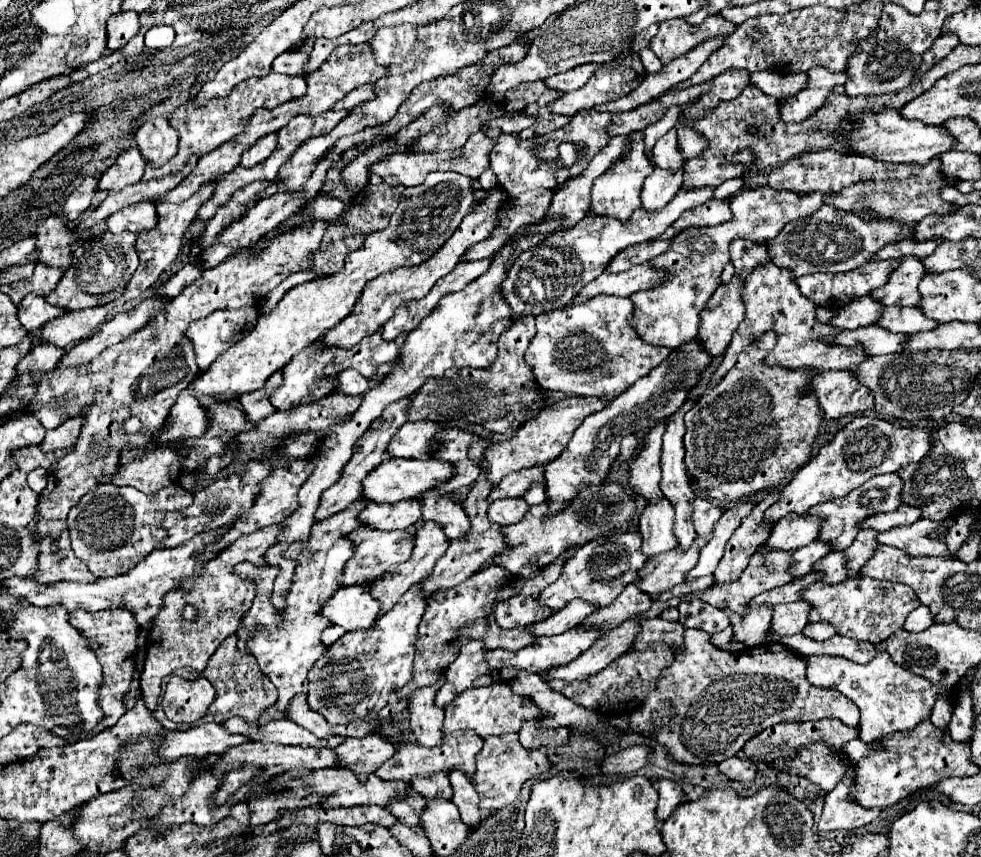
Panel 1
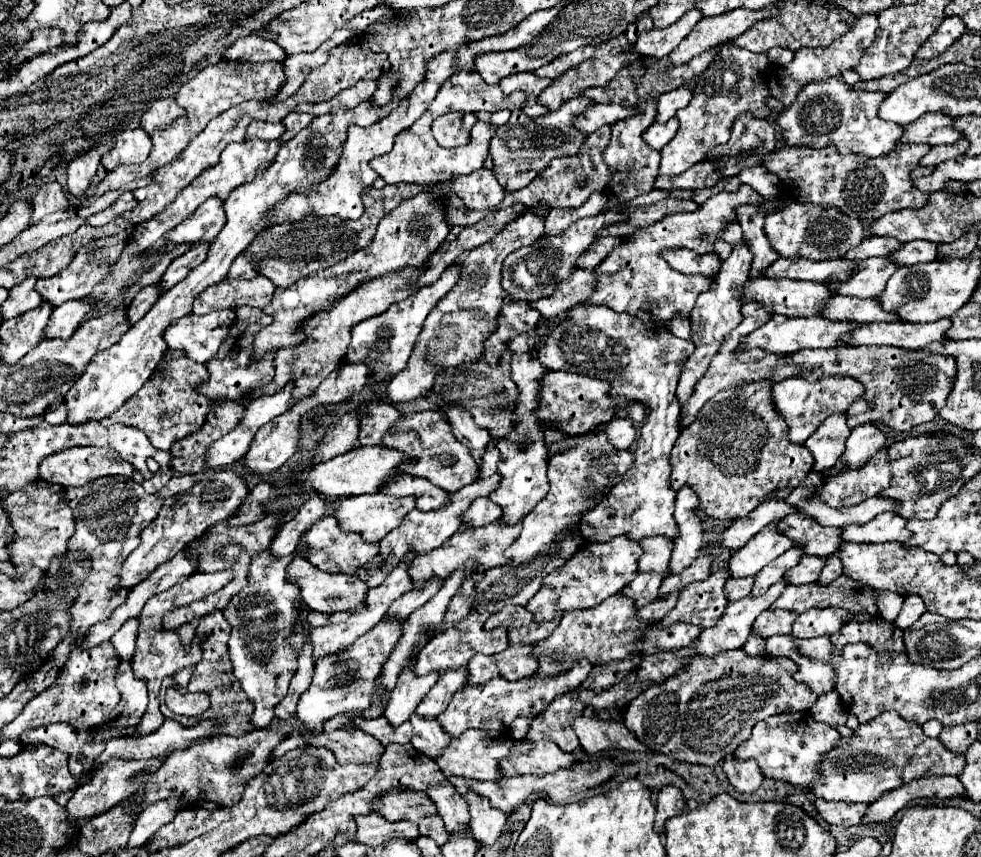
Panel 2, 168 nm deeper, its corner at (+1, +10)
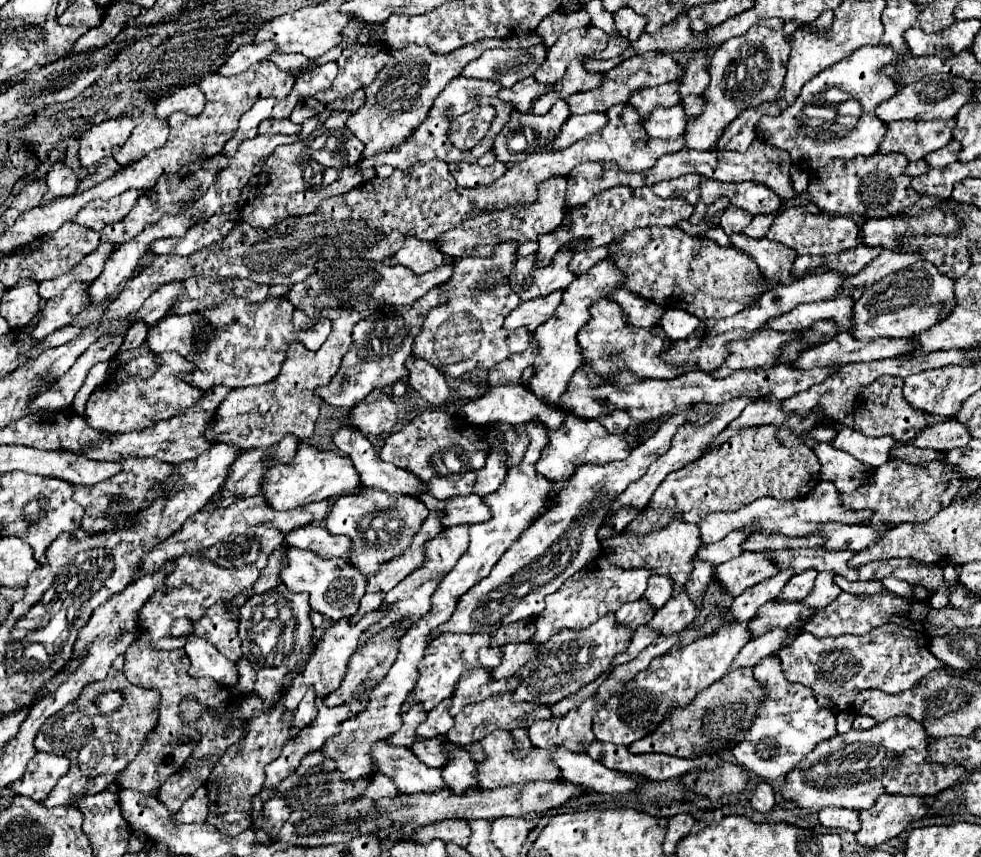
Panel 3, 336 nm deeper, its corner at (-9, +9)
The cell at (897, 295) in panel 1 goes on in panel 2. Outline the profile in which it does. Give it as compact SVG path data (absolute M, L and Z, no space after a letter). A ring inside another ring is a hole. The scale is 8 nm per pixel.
M876 256L876 258L866 258L858 262L858 274L850 278L850 282L838 282L838 284L828 284L838 290L842 296L856 296L856 298L876 298L884 292L884 286L888 278L900 268L890 256Z

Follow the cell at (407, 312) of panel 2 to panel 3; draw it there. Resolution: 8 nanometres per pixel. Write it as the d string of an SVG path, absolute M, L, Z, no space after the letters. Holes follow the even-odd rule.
M436 289L428 291L428 295L424 295L412 305L382 307L380 311L374 311L366 319L358 321L352 329L352 349L348 349L348 353L342 357L338 373L330 379L328 387L318 387L314 393L332 407L352 409L372 389L394 385L396 381L408 377L408 369L404 363L412 353L414 337L420 333L426 313L432 307L438 307L440 303L444 303L444 297L440 295L440 289Z

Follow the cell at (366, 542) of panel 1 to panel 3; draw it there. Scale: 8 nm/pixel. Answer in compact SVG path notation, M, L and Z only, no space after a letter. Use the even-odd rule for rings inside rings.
M316 525L296 527L284 535L284 543L298 549L316 551L322 557L342 557L348 561L350 539L344 535L334 537L324 527L316 527Z

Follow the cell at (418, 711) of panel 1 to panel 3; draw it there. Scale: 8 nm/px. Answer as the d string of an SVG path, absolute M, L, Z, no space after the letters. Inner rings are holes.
M456 751L456 759L452 759L452 763L448 763L448 767L444 767L442 777L446 779L446 783L450 785L450 789L456 795L462 795L468 789L478 789L478 779L476 779L478 767L472 763L472 759L468 759L468 755L460 755L460 751Z

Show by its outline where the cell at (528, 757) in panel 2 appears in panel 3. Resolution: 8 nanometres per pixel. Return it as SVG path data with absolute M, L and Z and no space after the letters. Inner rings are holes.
M554 749L552 757L554 757L554 763L560 767L566 781L582 785L588 791L626 793L626 791L638 791L640 789L636 779L632 779L626 773L612 771L612 769L604 767L602 763L592 761L592 757L586 753L572 755L570 751Z

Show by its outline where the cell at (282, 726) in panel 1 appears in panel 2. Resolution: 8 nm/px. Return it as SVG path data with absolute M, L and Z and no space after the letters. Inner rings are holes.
M338 728L338 730L332 730L330 734L318 732L316 736L306 732L304 738L312 746L330 748L338 758L338 762L356 762L356 764L362 764L368 760L378 762L378 758L384 752L384 746L378 740L370 738L370 734L364 734L358 728Z

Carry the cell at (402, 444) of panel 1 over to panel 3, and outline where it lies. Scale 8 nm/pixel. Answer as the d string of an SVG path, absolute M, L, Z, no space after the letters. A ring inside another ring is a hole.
M376 389L350 409L348 419L364 435L380 435L398 423L398 405L382 389Z

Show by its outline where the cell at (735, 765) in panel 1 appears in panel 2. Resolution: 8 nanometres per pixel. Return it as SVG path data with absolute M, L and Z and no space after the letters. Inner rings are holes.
M728 756L722 762L724 774L728 776L730 784L738 790L738 792L754 792L760 782L762 782L762 772L758 770L758 764L754 762L754 758L750 760L738 760L734 756Z

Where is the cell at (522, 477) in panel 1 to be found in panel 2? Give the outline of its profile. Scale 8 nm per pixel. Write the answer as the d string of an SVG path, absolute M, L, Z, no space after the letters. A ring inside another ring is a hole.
M496 472L490 478L480 478L478 482L464 486L462 490L454 492L450 496L450 506L442 506L442 510L432 510L432 512L422 512L422 510L412 510L410 514L406 514L406 518L402 520L402 524L398 528L394 528L392 532L388 532L382 540L380 540L380 558L374 558L374 562L366 564L362 570L358 570L358 578L362 578L370 588L378 586L384 582L386 574L390 574L390 570L394 566L398 566L398 562L404 558L404 554L408 550L414 550L418 554L424 554L426 550L434 550L436 546L442 546L442 542L446 542L460 526L462 526L462 514L470 508L470 504L480 498L480 496L488 496L492 494L498 486L500 486L500 474Z

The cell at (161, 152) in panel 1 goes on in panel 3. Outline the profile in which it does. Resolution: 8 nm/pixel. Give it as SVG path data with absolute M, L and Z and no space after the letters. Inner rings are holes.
M186 85L180 87L178 91L174 91L172 95L164 97L162 101L158 101L156 105L156 115L158 117L168 117L176 111L184 111L188 115L200 115L200 111L204 109L204 93L198 85Z

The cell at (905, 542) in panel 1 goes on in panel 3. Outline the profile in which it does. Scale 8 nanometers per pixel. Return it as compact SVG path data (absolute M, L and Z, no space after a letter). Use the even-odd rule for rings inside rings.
M828 523L816 529L816 535L824 537L826 551L860 551L872 543L872 539L880 539L884 531L872 531L870 527L846 525L846 523Z

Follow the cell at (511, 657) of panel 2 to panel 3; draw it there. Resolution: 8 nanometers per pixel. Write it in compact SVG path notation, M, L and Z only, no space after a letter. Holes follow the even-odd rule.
M470 671L468 675L462 675L454 693L452 693L452 703L450 703L450 715L454 717L462 707L480 703L488 697L502 695L506 691L516 689L516 677L512 679L500 679L488 683L488 671Z

